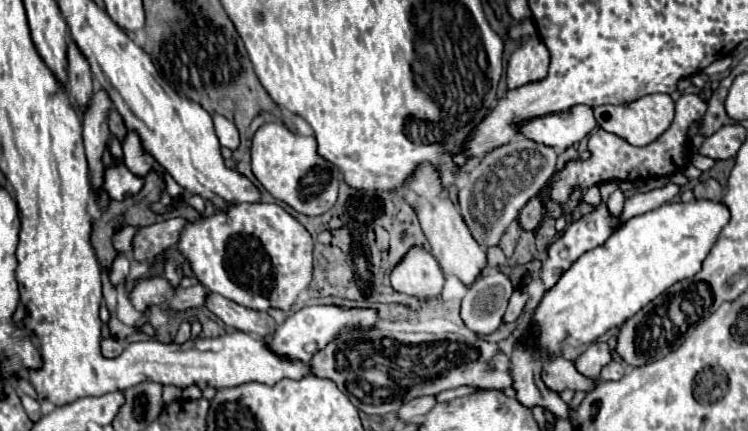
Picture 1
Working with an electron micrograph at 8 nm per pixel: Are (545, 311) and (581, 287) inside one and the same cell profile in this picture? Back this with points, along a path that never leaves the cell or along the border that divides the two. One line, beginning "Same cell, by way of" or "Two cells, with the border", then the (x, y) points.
Same cell, by way of (566, 300)

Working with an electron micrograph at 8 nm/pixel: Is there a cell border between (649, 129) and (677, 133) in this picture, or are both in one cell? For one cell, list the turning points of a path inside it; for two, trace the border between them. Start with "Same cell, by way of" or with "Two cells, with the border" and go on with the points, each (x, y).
Two cells, with the border (623, 138), (634, 146), (647, 146), (650, 142), (656, 141), (656, 138), (659, 138), (670, 127), (675, 116), (675, 105)

